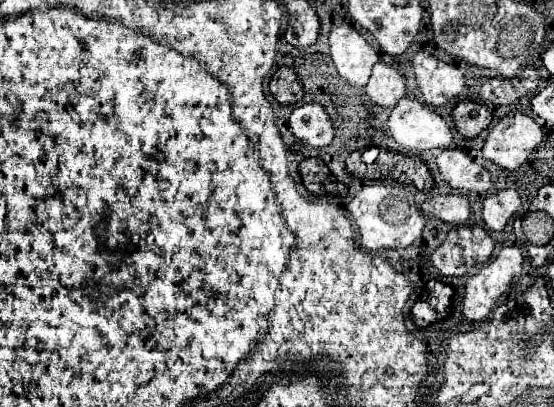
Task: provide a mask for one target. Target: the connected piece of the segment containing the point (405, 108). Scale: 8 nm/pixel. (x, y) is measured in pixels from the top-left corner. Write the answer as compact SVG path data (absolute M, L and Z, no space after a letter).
M400 103L388 119L394 141L410 153L450 147L454 135L448 121L424 103Z

